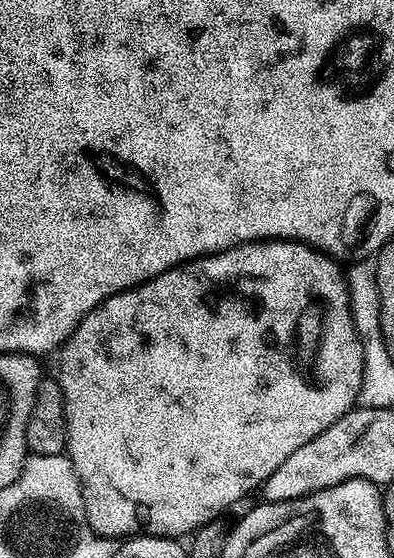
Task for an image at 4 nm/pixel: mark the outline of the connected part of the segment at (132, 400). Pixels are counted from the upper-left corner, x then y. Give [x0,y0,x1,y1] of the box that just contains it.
[58,240,364,540]

